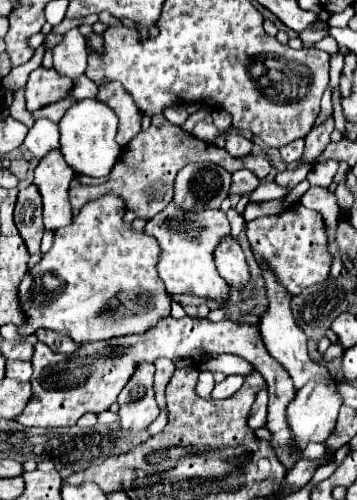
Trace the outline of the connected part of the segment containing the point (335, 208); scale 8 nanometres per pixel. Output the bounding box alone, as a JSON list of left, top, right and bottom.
[301,186,339,234]

